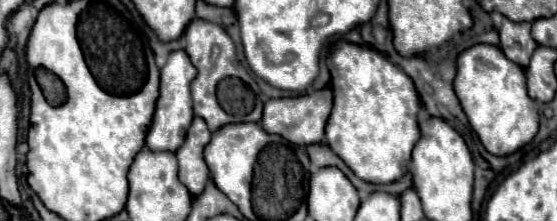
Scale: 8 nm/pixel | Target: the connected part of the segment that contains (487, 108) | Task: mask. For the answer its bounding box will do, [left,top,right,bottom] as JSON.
[455,44,539,156]

